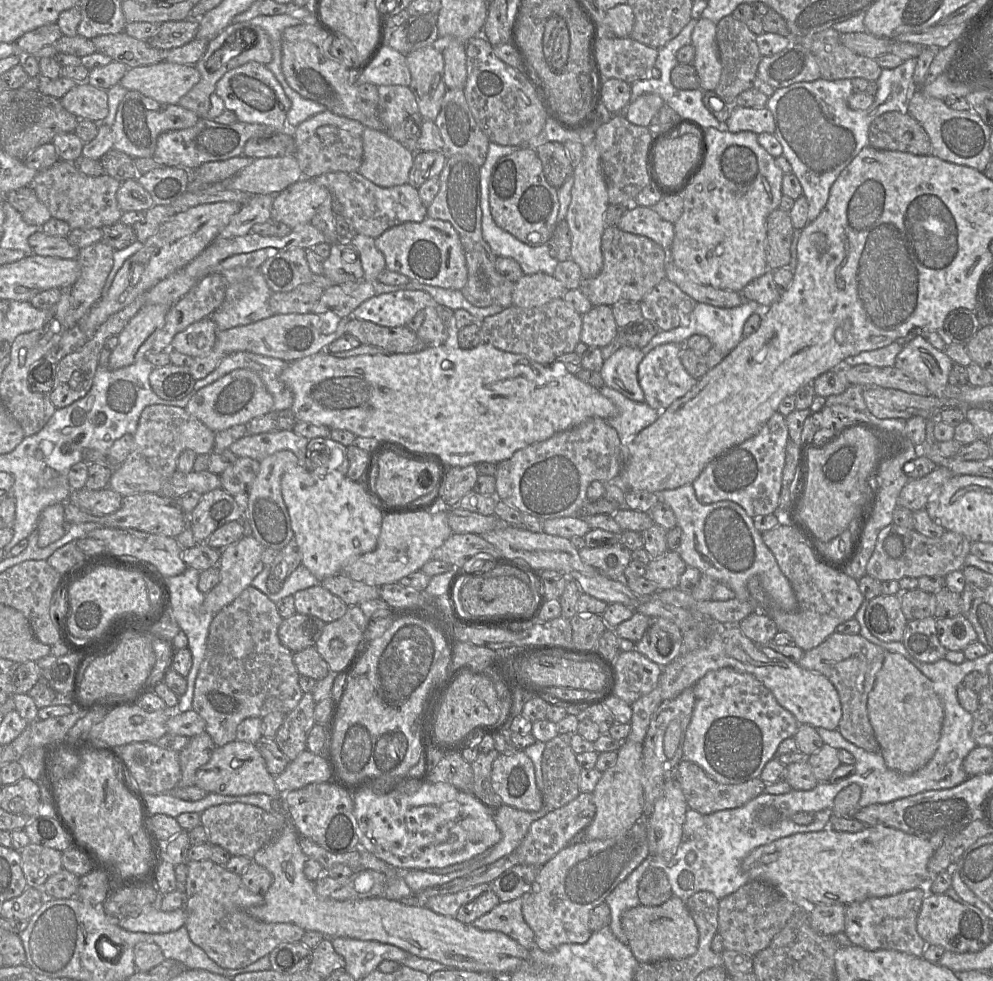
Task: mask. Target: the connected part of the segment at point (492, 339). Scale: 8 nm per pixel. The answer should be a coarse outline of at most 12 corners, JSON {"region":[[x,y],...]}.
{"region":[[562,298],[480,322],[481,342],[542,365],[574,352],[582,315]]}

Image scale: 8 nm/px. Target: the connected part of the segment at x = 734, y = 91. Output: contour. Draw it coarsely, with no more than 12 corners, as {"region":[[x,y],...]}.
{"region":[[732,15],[716,24],[722,65],[715,92],[734,105],[753,88],[762,58],[755,35]]}

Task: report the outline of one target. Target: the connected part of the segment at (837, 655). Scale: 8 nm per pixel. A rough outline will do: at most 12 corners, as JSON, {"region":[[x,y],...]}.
{"region":[[832,633],[798,664],[824,675],[842,708],[837,730],[870,753],[880,746],[867,699],[887,650]]}

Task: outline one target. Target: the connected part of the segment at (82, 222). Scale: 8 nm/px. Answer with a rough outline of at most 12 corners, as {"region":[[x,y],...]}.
{"region":[[59,160],[31,186],[72,229],[119,222],[120,183]]}

